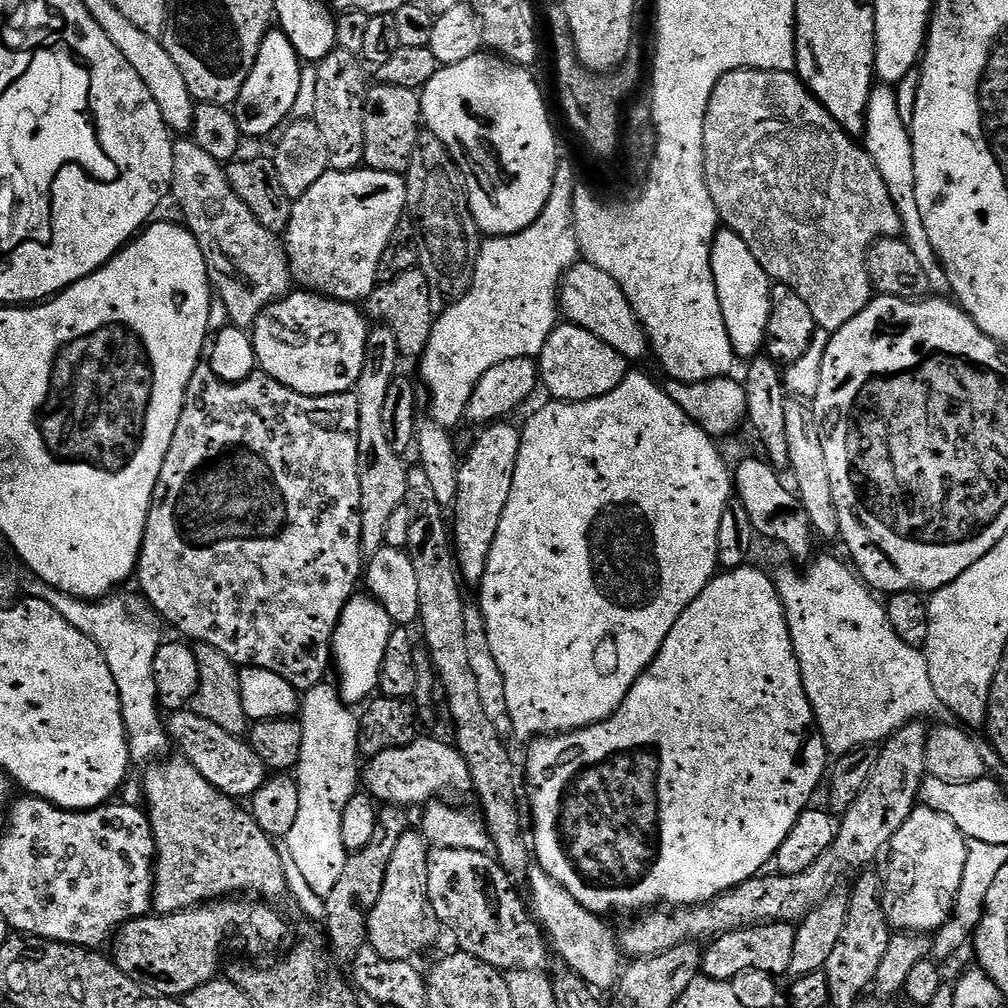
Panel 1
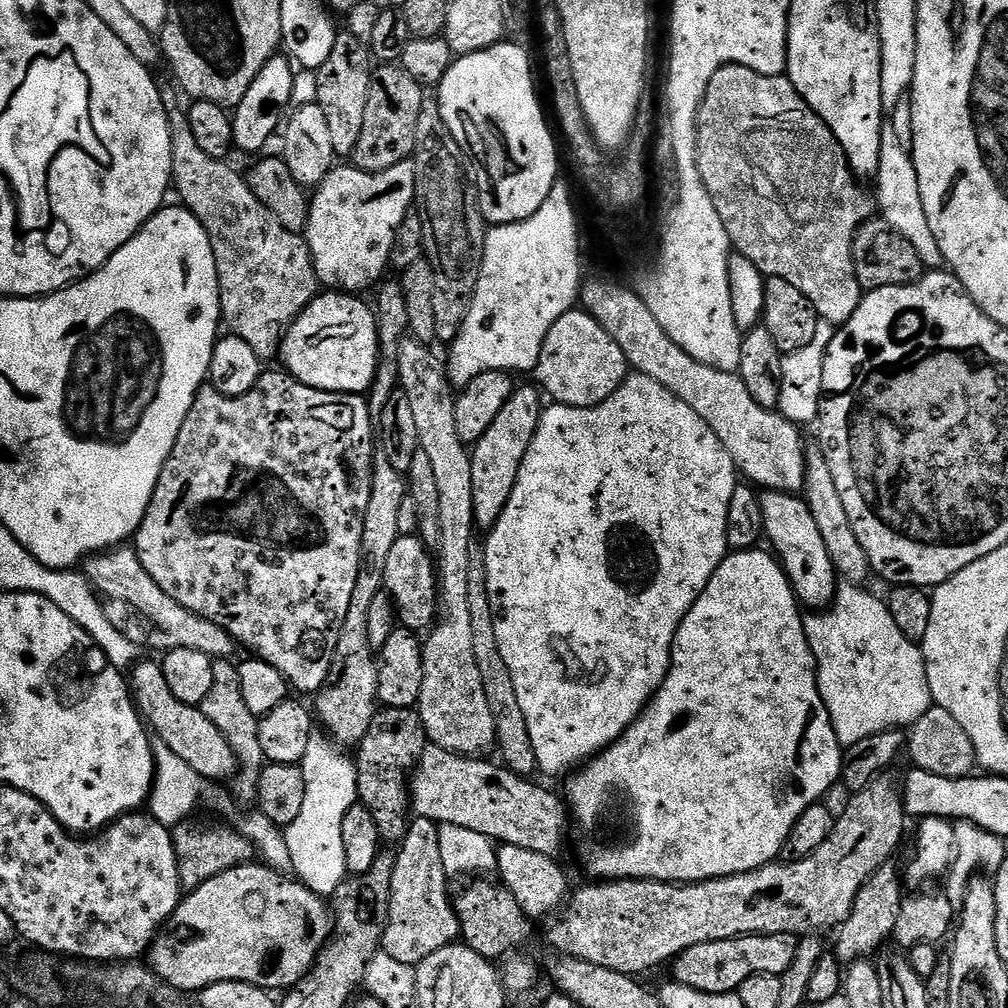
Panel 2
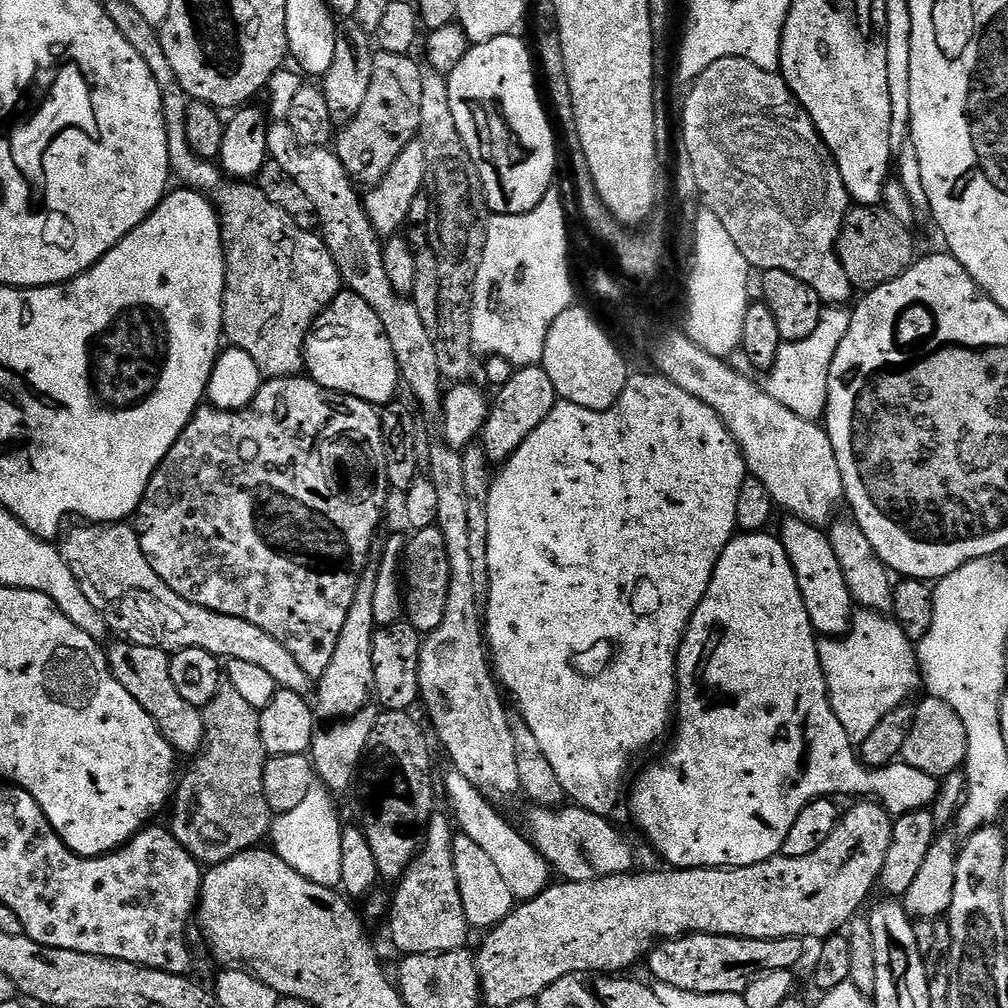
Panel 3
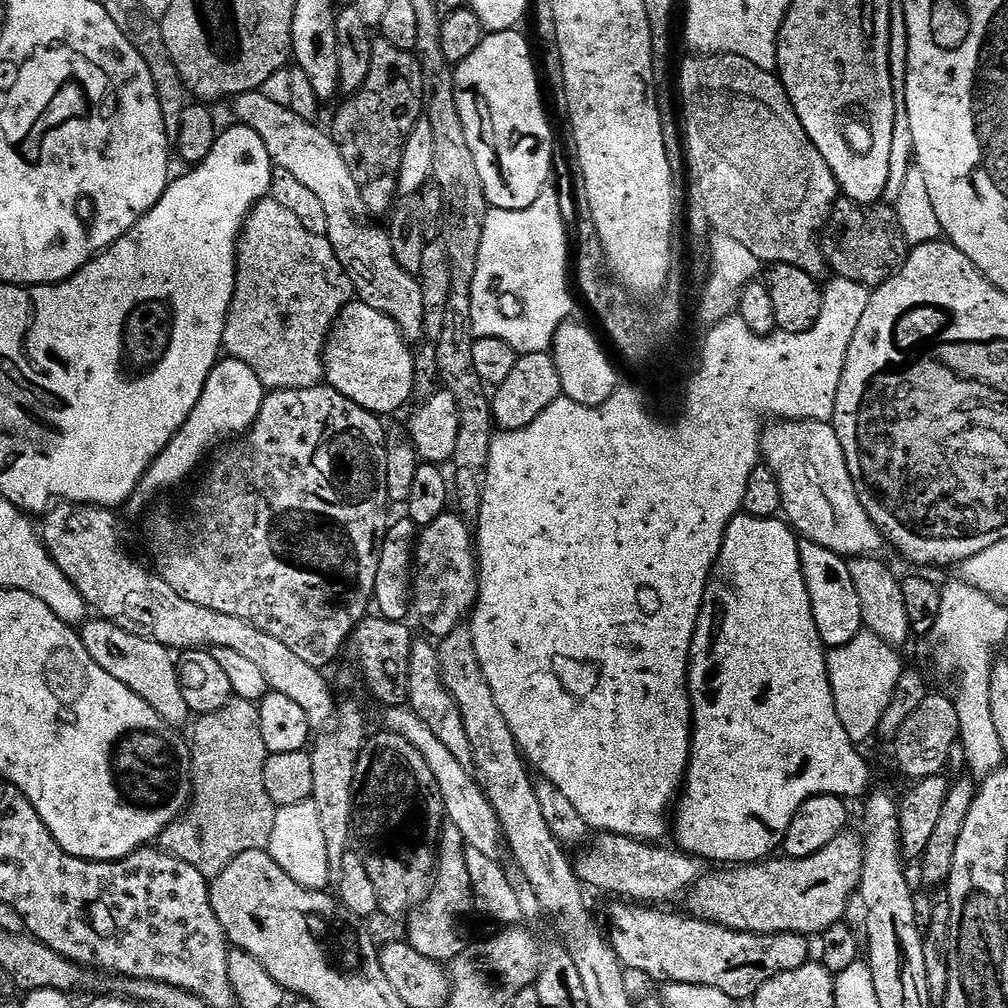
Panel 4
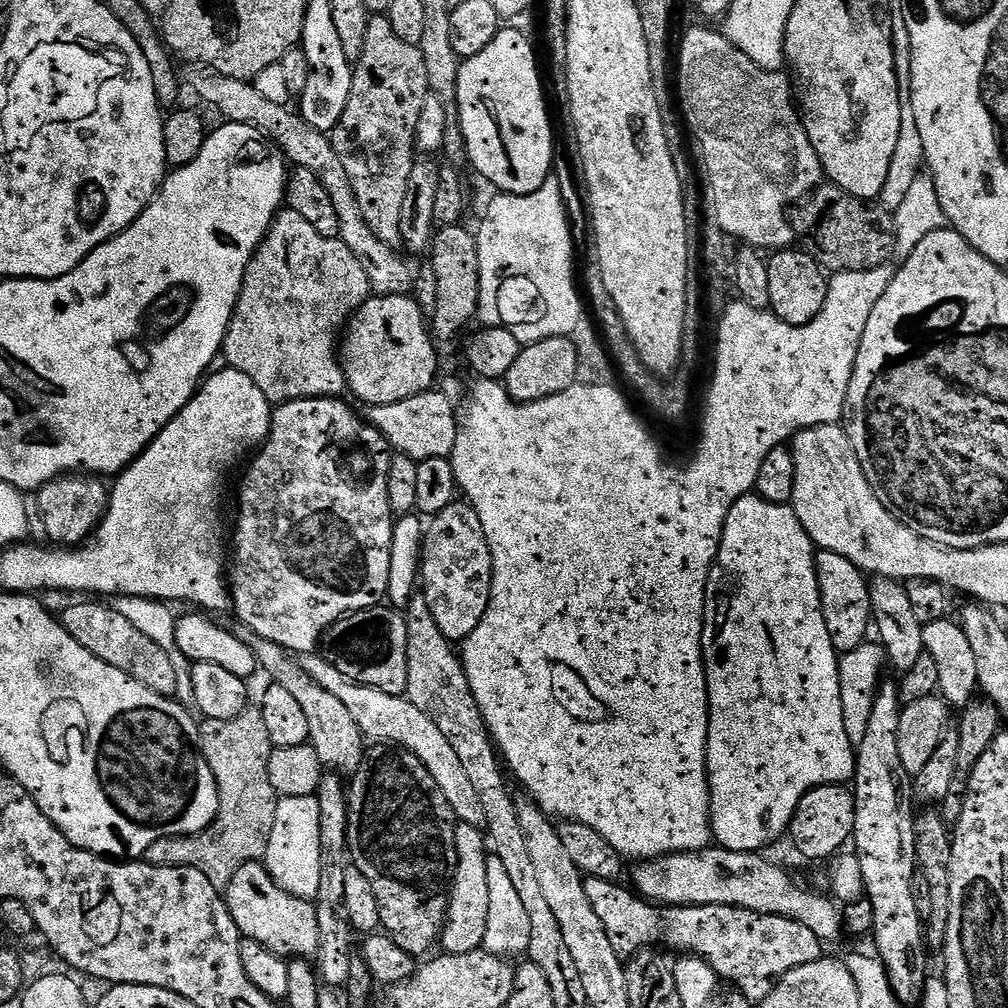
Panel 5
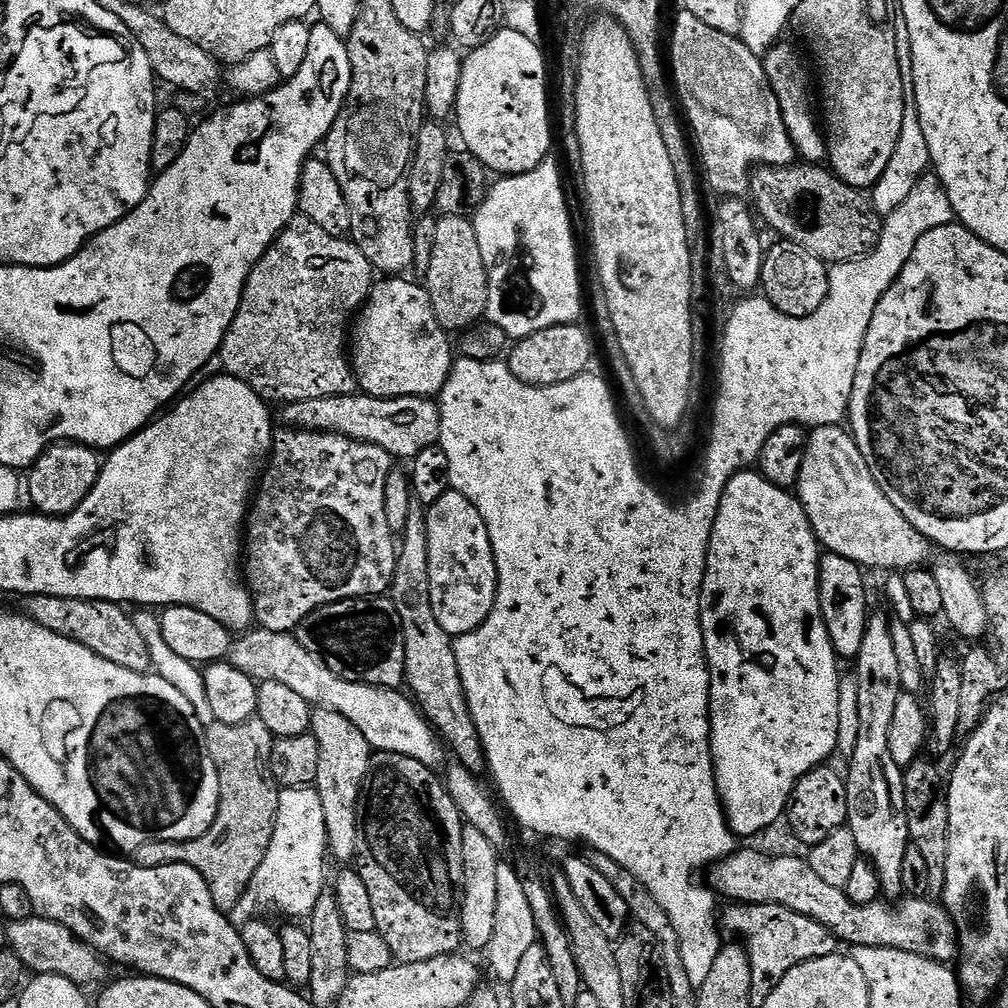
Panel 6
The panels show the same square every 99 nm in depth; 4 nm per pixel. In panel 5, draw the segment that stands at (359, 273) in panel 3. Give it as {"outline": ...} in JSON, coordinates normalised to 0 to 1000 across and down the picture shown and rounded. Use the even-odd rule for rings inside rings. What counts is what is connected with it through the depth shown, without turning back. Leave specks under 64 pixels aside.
{"outline":[[[202,69],[199,72],[199,75],[194,75],[190,79],[191,89],[208,106],[215,107],[225,122],[247,123],[250,127],[255,127],[293,166],[307,167],[312,169],[312,173],[315,173],[319,185],[323,185],[323,192],[327,192],[331,200],[331,208],[335,208],[337,220],[335,236],[347,247],[351,256],[359,260],[359,268],[363,268],[363,276],[367,280],[369,290],[374,294],[399,294],[408,291],[409,270],[405,267],[404,260],[400,258],[402,255],[390,243],[379,240],[371,232],[371,228],[363,224],[363,216],[359,216],[359,208],[355,208],[347,177],[343,177],[343,169],[339,169],[339,161],[331,149],[328,138],[303,121],[297,110],[289,111],[291,108],[287,104],[267,101],[262,94],[256,93],[253,82],[221,75],[209,69]]]}

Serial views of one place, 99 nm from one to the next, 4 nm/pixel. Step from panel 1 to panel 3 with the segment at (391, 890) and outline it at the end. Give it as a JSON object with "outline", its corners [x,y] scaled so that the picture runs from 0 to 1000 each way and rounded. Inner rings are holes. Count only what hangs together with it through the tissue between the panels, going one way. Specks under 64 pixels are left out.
{"outline":[[[430,808],[425,813],[425,818],[420,822],[419,840],[395,873],[392,878],[393,889],[391,885],[387,893],[387,908],[383,913],[385,925],[389,928],[390,938],[401,948],[429,948],[433,945],[454,943],[464,937],[462,935],[466,918],[450,867],[450,817],[443,809],[437,809]]]}

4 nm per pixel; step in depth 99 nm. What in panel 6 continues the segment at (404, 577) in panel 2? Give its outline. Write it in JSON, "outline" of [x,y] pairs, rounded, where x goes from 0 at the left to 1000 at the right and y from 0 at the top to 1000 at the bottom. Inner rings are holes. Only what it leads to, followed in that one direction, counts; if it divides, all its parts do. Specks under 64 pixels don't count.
{"outline":[[[443,486],[433,500],[424,505],[423,519],[427,550],[427,597],[431,601],[431,613],[435,613],[435,621],[438,621],[438,625],[442,625],[442,629],[449,633],[473,627],[490,605],[494,581],[492,551],[486,530],[478,518],[478,510],[474,510],[466,494],[456,488]]]}

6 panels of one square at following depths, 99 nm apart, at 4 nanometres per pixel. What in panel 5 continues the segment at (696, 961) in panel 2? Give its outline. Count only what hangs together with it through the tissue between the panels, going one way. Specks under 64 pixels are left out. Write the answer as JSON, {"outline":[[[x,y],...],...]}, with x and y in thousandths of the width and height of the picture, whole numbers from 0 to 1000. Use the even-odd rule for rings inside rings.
{"outline":[[[580,872],[581,891],[585,891],[585,899],[589,899],[589,907],[597,914],[601,922],[601,931],[605,931],[605,938],[609,938],[609,946],[617,953],[624,953],[634,944],[648,938],[668,940],[675,946],[686,946],[689,951],[698,952],[715,972],[723,972],[725,979],[734,984],[752,998],[768,982],[768,978],[784,962],[792,962],[792,958],[800,958],[804,954],[814,951],[815,934],[810,930],[804,919],[796,919],[796,915],[785,913],[779,909],[765,909],[739,901],[728,899],[688,899],[688,901],[672,901],[670,899],[652,899],[632,887],[626,880],[614,881],[616,878],[609,873]]]}

